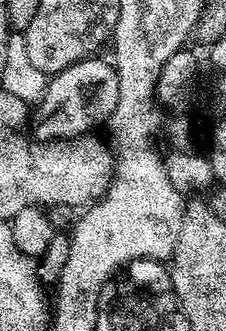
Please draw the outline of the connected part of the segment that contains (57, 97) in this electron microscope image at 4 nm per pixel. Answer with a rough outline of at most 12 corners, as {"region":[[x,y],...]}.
{"region":[[101,58],[55,73],[30,129],[41,143],[89,135],[118,106]]}

